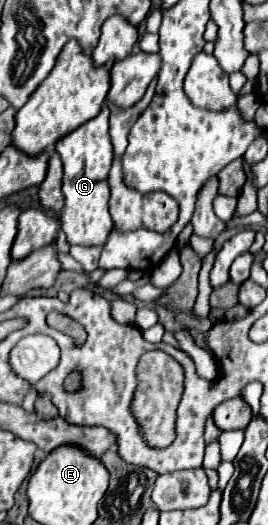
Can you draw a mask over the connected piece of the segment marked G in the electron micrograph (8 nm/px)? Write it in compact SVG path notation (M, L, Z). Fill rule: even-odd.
M105 105L97 117L89 119L75 131L67 133L55 143L55 151L63 163L63 209L59 213L61 231L67 235L71 245L103 245L113 227L113 219L109 215L109 165L113 161L113 145L109 139L109 107Z

